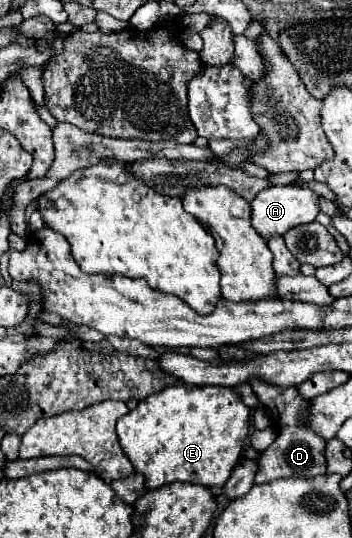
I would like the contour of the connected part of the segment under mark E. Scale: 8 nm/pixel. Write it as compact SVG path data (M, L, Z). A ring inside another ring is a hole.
M176 384L138 402L134 410L118 420L116 432L124 454L132 462L134 472L144 476L148 490L172 482L222 488L240 460L248 422L250 410L232 388L196 384L186 388Z

